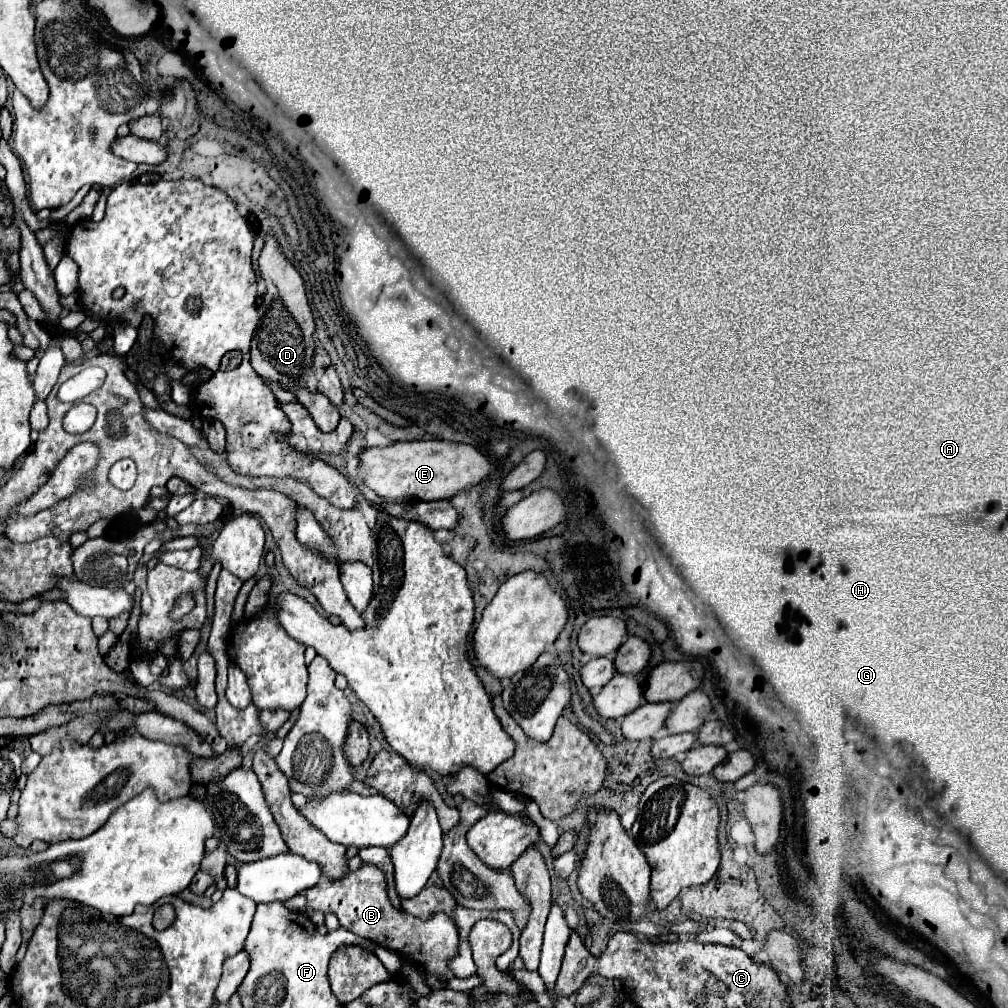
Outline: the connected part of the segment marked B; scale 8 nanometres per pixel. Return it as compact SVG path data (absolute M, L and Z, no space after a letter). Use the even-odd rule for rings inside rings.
M365 864L357 872L349 872L343 880L335 882L321 880L319 884L315 884L315 888L305 892L305 898L309 914L333 912L345 930L365 940L371 940L383 948L389 948L403 958L409 958L409 962L423 966L431 974L443 976L443 980L453 978L453 974L447 968L447 960L453 958L459 944L459 934L453 920L449 920L449 916L439 912L431 920L423 922L417 920L415 916L409 916L407 912L395 910L391 900L387 898L385 876L377 866Z

